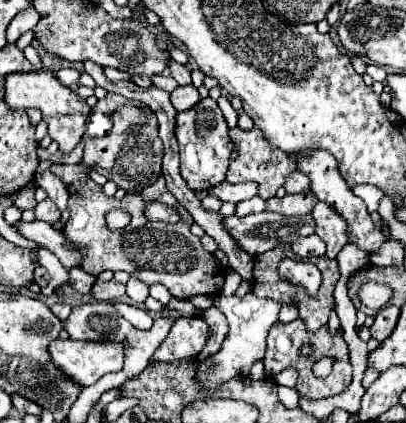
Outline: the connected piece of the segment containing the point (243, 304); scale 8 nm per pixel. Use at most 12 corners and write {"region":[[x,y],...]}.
{"region":[[215,295],[229,321],[219,353],[197,363],[203,389],[249,375],[281,303]]}

